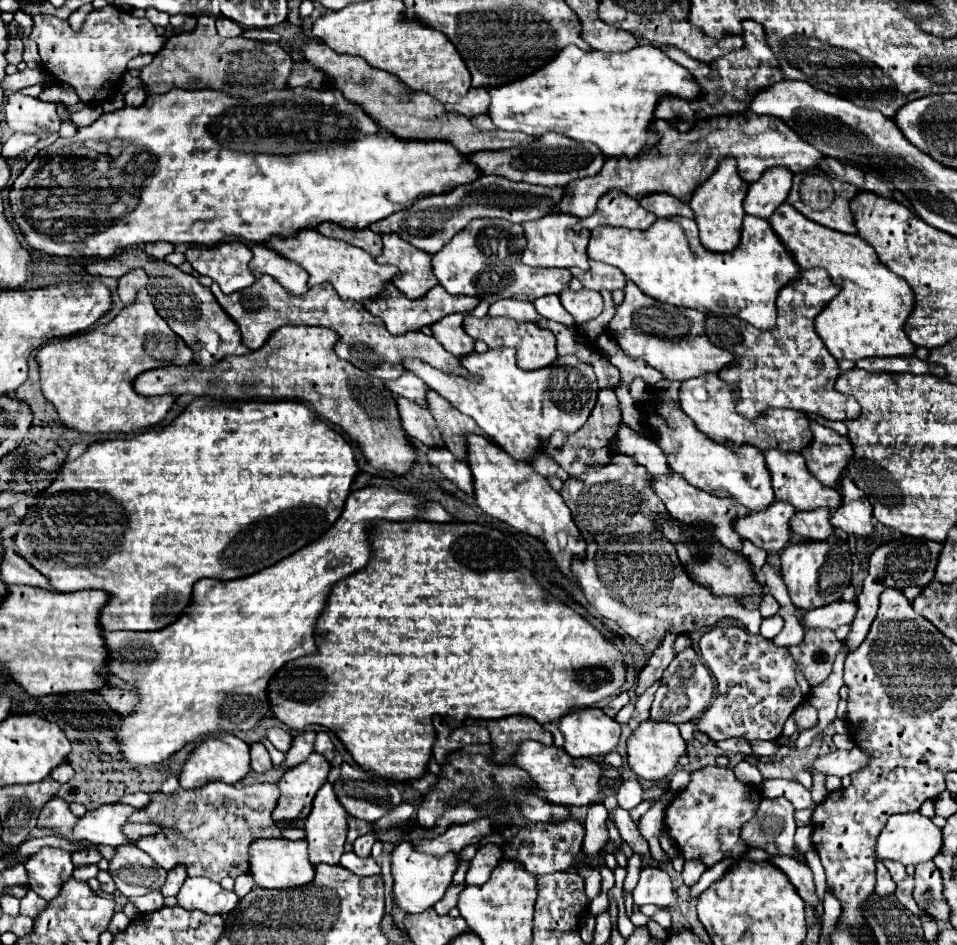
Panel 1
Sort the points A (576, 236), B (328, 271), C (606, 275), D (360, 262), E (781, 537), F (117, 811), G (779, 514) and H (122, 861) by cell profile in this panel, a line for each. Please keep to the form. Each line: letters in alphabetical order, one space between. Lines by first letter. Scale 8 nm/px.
A
B D
C
E G
F
H

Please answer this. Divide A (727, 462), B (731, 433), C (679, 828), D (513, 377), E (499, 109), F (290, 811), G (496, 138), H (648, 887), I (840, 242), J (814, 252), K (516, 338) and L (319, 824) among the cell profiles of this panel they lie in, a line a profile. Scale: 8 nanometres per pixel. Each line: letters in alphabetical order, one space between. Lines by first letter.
A
B
C
D
E
F
G
H
I J
K
L

